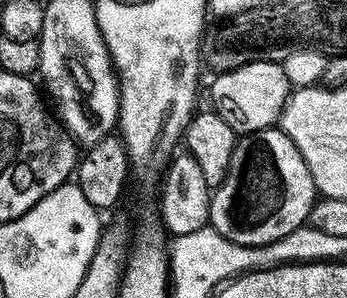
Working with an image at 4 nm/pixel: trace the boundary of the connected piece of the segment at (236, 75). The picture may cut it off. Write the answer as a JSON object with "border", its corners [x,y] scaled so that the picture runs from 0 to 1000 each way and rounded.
{"border":[[[723,205],[683,232],[660,232],[651,245],[622,245],[617,265],[617,376],[651,399],[651,413],[663,413],[683,453],[778,433],[804,409],[807,379],[836,322],[836,289],[810,208]]]}

